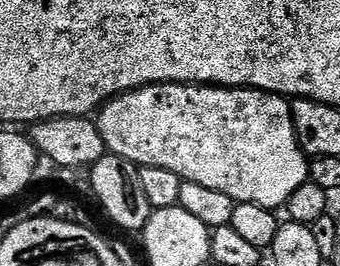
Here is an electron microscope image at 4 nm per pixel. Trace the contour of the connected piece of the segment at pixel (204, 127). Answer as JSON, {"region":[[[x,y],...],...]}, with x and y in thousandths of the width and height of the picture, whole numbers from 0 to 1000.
{"region":[[[453,312],[444,327],[406,327],[297,391],[282,459],[321,579],[403,613],[409,628],[506,635],[506,650],[544,684],[671,726],[691,767],[838,782],[859,726],[912,669],[912,613],[876,541],[856,391],[832,361],[791,342],[741,342],[732,327]]]}

